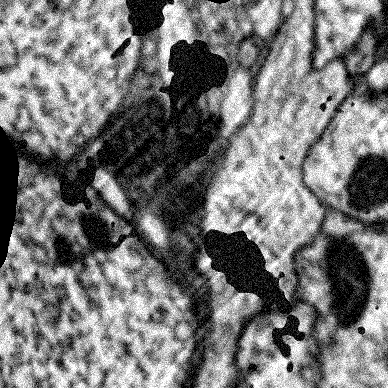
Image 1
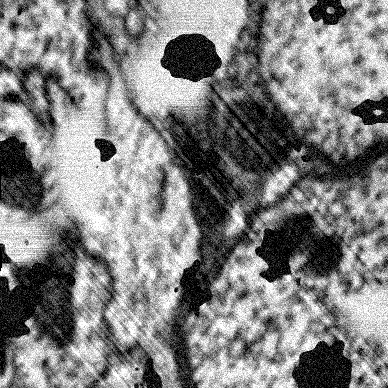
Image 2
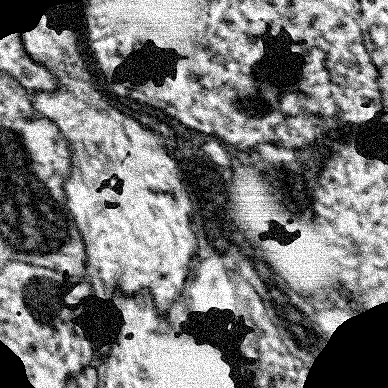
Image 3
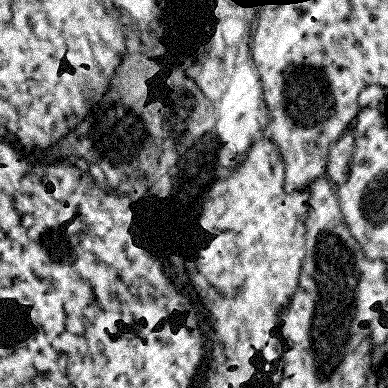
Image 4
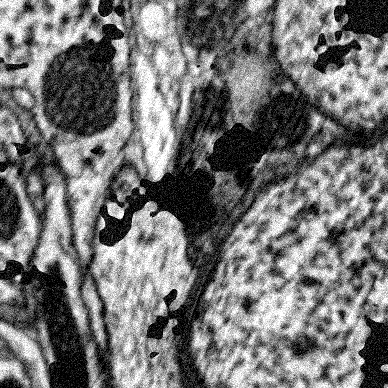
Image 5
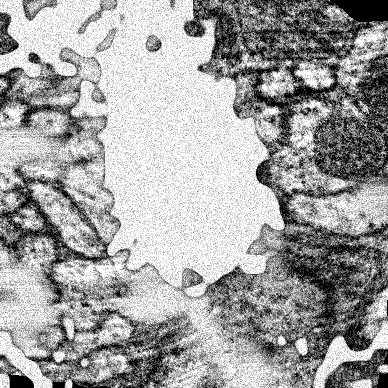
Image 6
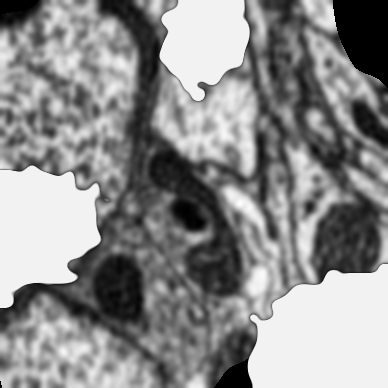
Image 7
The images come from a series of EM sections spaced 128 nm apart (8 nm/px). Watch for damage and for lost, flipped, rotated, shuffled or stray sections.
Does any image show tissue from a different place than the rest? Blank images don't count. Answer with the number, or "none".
6

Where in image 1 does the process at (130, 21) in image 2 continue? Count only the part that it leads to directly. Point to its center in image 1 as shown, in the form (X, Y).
(248, 52)

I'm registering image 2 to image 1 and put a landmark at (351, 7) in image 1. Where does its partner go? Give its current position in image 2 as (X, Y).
(33, 7)

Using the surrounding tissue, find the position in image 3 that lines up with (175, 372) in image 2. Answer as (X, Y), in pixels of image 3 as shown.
(80, 61)

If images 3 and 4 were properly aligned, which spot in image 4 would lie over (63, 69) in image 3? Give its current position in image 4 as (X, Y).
(229, 377)

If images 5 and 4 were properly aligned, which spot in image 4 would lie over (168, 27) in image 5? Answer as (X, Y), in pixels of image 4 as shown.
(220, 39)

